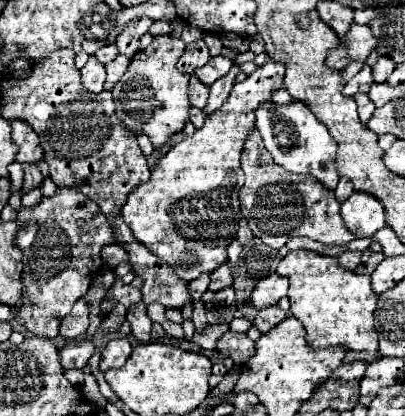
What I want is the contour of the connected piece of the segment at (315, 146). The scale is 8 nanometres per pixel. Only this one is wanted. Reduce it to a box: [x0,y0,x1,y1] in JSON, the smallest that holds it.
[255,102,339,190]

